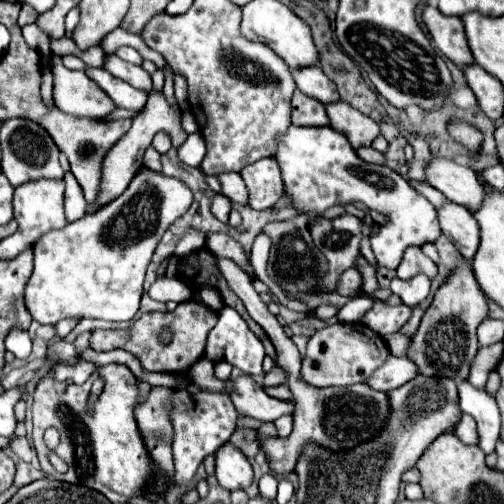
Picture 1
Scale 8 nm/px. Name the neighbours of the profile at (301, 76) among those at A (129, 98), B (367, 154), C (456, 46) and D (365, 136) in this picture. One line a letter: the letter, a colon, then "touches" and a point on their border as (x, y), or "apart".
A: apart
B: apart
C: apart
D: touches (332, 101)

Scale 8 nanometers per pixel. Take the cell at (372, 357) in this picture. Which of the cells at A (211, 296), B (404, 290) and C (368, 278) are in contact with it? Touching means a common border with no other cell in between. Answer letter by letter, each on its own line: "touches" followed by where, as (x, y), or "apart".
A: apart
B: apart
C: apart

